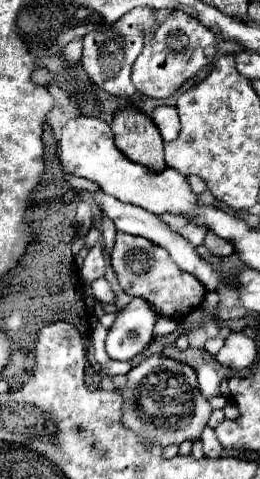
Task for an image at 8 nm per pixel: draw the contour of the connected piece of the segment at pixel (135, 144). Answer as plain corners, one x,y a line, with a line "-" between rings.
137,106
115,110
111,120
115,144
133,162
147,164
153,170
163,170
163,138
155,122

